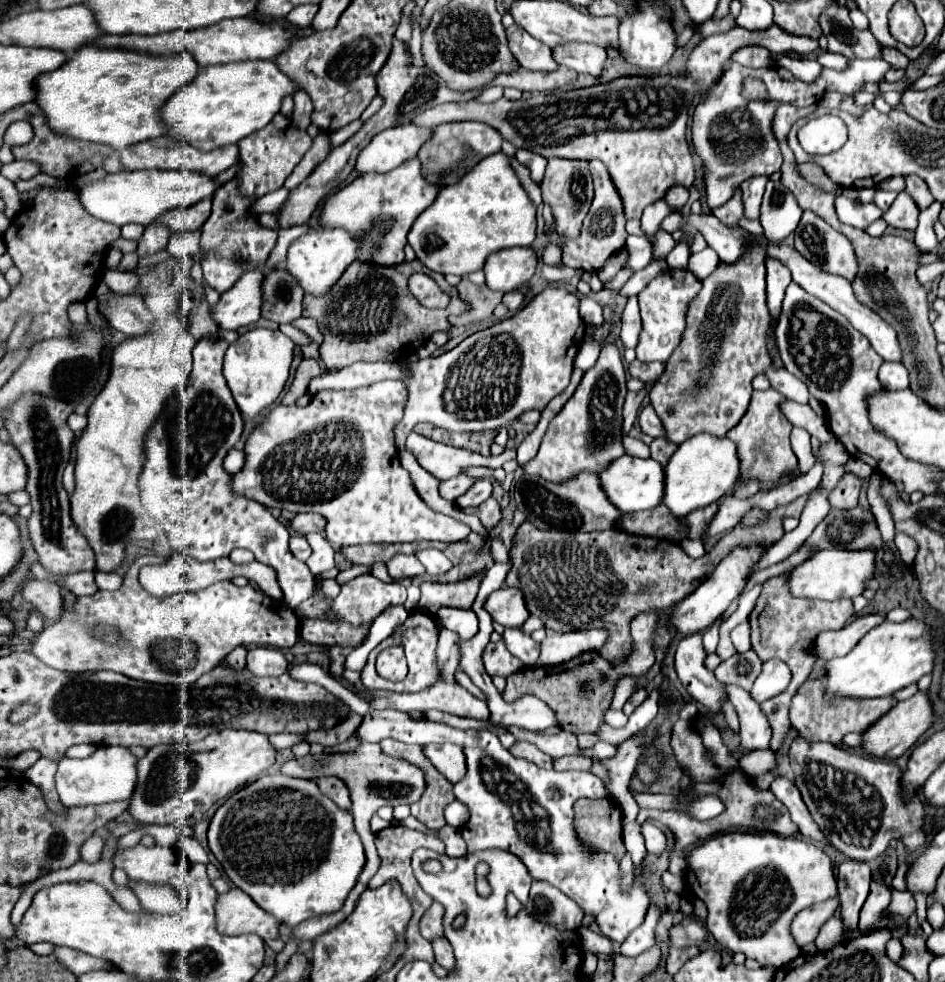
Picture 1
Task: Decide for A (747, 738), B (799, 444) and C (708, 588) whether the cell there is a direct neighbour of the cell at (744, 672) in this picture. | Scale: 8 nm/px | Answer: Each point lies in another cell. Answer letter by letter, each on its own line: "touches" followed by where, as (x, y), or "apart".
A: touches (738, 686)
B: apart
C: apart

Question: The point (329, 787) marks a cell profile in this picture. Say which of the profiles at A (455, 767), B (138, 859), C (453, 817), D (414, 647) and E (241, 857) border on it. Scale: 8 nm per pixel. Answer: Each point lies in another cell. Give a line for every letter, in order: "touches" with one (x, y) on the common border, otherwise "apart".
A: apart
B: apart
C: apart
D: apart
E: touches (328, 797)

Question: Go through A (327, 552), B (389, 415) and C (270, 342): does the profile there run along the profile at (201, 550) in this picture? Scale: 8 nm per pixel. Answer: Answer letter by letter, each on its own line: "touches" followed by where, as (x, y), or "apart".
A: touches (310, 569)
B: touches (245, 496)
C: touches (228, 385)

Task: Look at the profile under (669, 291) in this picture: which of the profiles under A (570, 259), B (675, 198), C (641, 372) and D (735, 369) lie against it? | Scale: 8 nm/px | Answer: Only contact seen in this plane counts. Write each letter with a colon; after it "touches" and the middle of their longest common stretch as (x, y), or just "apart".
A: apart
B: apart
C: touches (650, 361)
D: touches (685, 321)

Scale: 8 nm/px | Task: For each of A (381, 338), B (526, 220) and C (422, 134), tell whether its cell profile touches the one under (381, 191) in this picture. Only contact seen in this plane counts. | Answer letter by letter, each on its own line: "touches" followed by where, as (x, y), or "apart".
A: touches (379, 264)
B: touches (420, 214)
C: touches (390, 169)

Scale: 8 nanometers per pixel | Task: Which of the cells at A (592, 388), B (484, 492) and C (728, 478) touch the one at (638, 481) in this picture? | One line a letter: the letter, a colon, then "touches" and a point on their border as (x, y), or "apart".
A: touches (609, 463)
B: apart
C: touches (664, 485)

